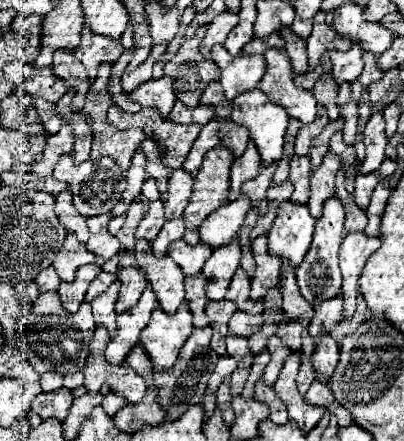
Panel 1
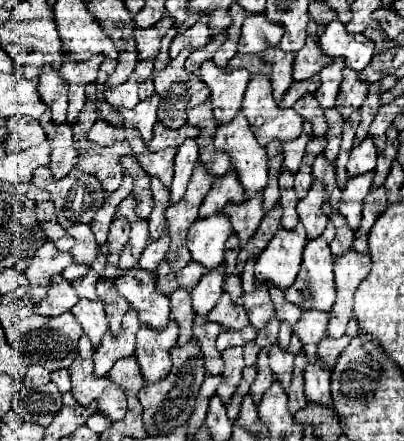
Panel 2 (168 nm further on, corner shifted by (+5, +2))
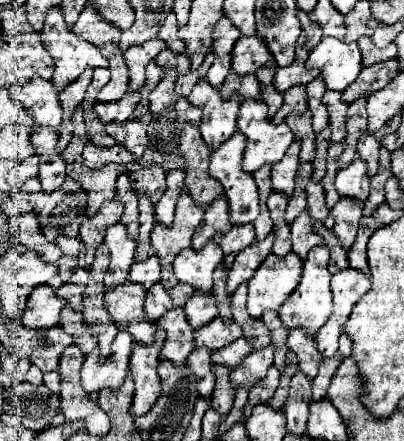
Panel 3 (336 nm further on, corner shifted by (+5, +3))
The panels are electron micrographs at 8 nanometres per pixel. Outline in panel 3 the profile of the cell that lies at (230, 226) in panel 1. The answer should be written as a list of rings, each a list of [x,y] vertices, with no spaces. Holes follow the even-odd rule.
[[[210,241],[200,253],[196,253],[194,249],[184,249],[184,253],[180,253],[174,259],[172,269],[180,283],[186,283],[196,291],[210,293],[212,273],[222,263],[222,259],[224,259],[222,249],[214,245],[214,241]]]

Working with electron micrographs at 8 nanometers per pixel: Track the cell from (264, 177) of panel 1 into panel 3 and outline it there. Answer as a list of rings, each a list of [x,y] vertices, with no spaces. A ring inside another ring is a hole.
[[[244,225],[244,229],[230,229],[224,235],[218,235],[216,239],[212,239],[224,253],[224,265],[226,269],[232,267],[232,261],[236,257],[236,253],[240,253],[242,249],[246,249],[250,243],[254,243],[254,233],[252,233],[252,225]]]

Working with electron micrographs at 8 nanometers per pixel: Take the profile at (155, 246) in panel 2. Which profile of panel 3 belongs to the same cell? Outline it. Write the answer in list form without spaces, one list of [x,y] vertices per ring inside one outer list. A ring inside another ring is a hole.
[[[150,257],[148,261],[132,265],[128,281],[144,285],[144,289],[148,291],[152,285],[160,281],[160,261],[156,261],[156,257]]]

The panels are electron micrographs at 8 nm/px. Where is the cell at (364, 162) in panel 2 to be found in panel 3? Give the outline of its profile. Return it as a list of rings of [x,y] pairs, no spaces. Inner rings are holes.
[[[356,159],[352,165],[338,171],[334,187],[340,197],[358,199],[364,203],[368,199],[368,181],[370,177],[366,175],[366,163]]]

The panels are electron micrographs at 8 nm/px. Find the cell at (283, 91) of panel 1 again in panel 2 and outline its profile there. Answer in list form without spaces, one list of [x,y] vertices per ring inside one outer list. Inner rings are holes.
[[[264,74],[252,76],[242,102],[242,110],[262,146],[274,138],[288,142],[302,134],[302,116],[294,108],[278,106],[272,96],[272,82]]]

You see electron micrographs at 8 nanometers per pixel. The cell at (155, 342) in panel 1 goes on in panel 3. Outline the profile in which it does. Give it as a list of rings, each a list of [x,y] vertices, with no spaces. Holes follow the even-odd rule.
[[[156,329],[154,343],[152,345],[134,345],[132,357],[130,357],[130,373],[134,379],[134,401],[130,415],[140,417],[146,415],[148,409],[156,403],[160,395],[160,379],[158,379],[158,355],[164,343],[164,331]]]

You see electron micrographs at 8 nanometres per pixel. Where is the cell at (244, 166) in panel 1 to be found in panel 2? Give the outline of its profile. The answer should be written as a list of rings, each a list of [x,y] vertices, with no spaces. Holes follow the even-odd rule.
[[[234,170],[214,178],[212,190],[204,198],[200,206],[200,216],[206,218],[208,214],[214,214],[216,210],[222,210],[228,202],[242,202],[244,200],[244,186],[240,186],[238,174]]]

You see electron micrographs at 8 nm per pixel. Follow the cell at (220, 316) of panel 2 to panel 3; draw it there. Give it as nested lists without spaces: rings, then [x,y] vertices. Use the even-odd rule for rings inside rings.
[[[214,319],[208,325],[204,325],[202,329],[194,331],[194,347],[206,347],[208,351],[218,351],[224,345],[234,343],[238,337],[242,337],[240,333],[240,325],[234,323],[224,323],[222,319]]]

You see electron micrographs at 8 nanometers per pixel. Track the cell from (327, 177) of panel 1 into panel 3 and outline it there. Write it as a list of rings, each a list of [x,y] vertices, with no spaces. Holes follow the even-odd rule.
[[[308,211],[300,213],[300,217],[292,223],[292,251],[302,259],[306,261],[306,255],[310,249],[318,247],[322,243],[320,235],[314,233],[314,227],[312,227],[312,219],[308,215]]]

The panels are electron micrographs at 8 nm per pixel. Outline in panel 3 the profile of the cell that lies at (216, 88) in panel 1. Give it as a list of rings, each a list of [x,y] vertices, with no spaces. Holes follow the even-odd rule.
[[[184,125],[180,133],[180,155],[186,159],[186,189],[198,205],[210,205],[222,195],[220,185],[208,177],[210,153],[200,141],[200,131],[196,125]]]

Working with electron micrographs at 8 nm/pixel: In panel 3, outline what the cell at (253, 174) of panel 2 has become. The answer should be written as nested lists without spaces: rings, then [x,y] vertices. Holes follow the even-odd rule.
[[[238,131],[216,153],[212,153],[210,167],[208,167],[210,177],[220,181],[220,185],[224,189],[224,195],[226,195],[226,201],[228,201],[228,207],[230,207],[230,223],[234,227],[252,223],[260,213],[258,211],[258,187],[256,187],[256,181],[254,181],[254,177],[248,177],[248,173],[244,173],[240,169],[242,155],[244,155],[244,135]]]

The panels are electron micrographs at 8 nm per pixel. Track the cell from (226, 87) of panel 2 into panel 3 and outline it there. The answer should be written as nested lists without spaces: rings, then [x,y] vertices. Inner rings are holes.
[[[200,81],[192,89],[188,101],[190,105],[202,109],[200,135],[210,151],[216,151],[236,133],[236,117],[240,107],[240,99],[236,95],[232,95],[230,101],[222,101],[218,89],[212,89],[206,81]]]

